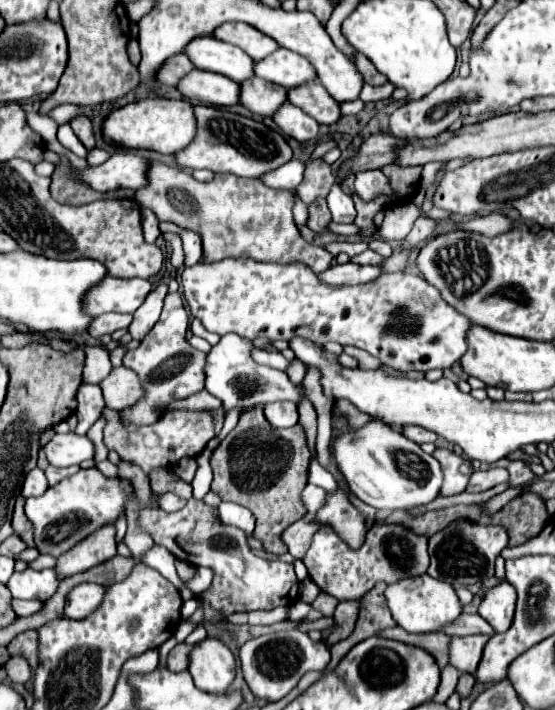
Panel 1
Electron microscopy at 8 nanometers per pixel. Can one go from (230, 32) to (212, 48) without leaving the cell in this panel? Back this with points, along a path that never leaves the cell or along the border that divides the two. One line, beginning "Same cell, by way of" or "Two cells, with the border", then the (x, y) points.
Two cells, with the border (213, 36), (220, 41), (240, 47), (255, 62)

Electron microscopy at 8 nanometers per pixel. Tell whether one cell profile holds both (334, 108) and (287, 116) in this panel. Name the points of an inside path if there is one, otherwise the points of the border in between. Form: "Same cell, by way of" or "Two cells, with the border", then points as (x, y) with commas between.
Two cells, with the border (287, 102), (304, 111), (306, 115), (315, 119), (319, 125)

